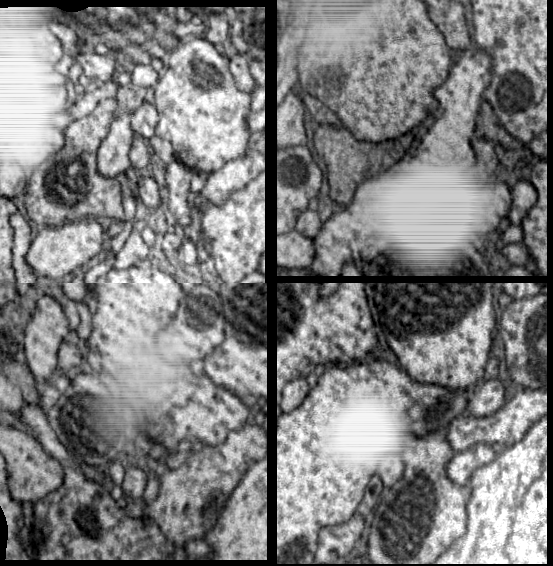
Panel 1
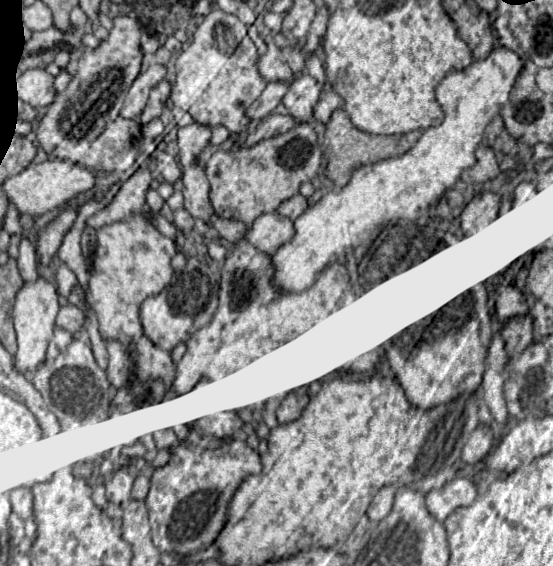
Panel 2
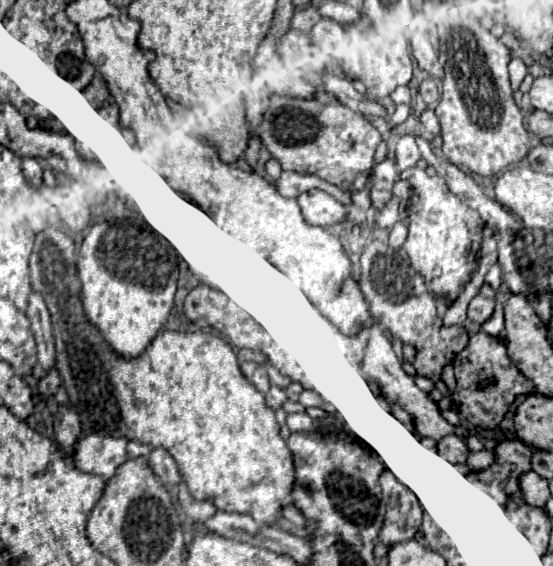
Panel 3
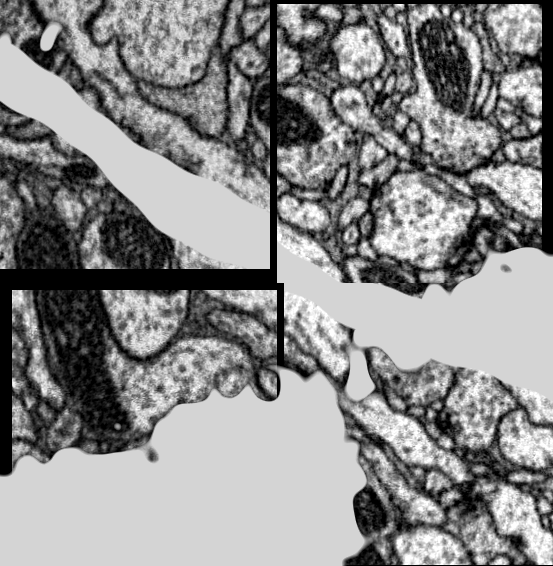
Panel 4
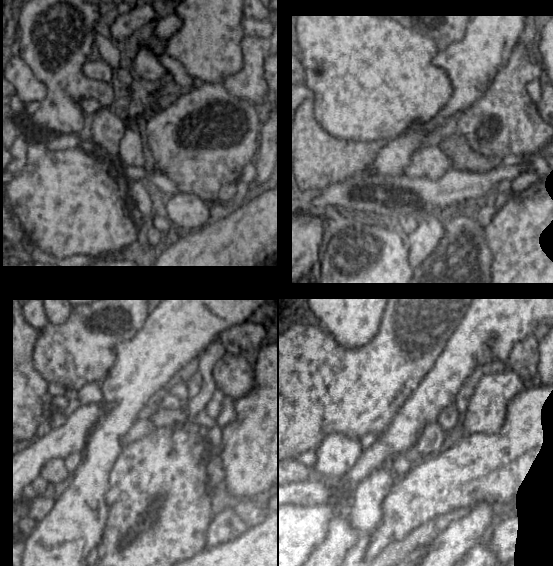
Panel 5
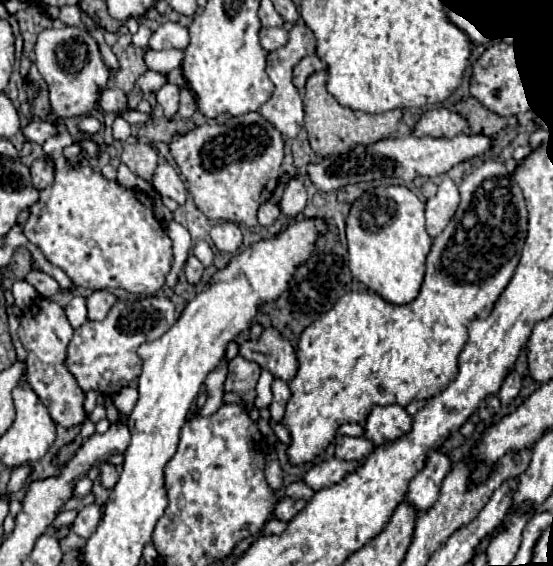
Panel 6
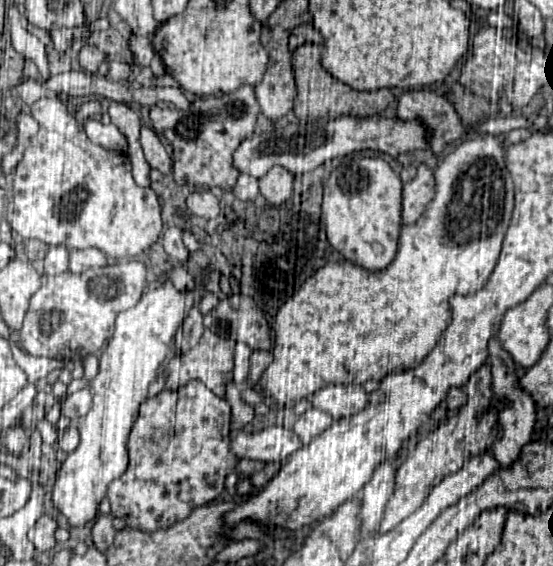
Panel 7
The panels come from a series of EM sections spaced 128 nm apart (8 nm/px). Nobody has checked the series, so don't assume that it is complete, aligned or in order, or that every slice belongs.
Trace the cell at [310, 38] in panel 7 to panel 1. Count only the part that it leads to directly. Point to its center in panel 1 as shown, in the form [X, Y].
[236, 173]

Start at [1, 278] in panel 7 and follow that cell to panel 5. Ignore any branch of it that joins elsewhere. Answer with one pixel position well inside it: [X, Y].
[29, 405]

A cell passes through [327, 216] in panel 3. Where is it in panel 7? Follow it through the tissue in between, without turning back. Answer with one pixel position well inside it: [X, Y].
[203, 204]

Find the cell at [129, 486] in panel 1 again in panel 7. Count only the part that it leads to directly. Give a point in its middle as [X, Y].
[71, 440]

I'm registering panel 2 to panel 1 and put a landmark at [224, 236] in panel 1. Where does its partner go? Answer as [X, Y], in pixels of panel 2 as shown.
[230, 203]

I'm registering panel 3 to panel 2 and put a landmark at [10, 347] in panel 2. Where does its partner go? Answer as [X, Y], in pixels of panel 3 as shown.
[547, 346]

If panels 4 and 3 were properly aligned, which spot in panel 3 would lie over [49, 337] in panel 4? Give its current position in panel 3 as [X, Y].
[41, 309]

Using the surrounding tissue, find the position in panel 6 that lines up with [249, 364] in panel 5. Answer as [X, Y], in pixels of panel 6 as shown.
[289, 344]

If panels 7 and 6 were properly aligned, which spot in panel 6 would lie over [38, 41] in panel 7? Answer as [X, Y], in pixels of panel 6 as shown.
[48, 86]

